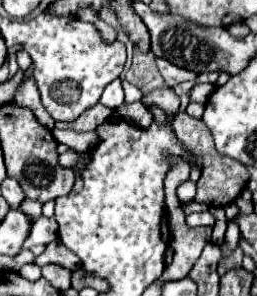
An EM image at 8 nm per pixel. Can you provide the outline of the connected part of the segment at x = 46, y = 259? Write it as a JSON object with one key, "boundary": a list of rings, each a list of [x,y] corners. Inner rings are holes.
{"boundary":[[[51,242],[45,248],[45,252],[33,260],[33,264],[37,264],[37,266],[57,264],[57,266],[63,266],[63,268],[67,268],[71,272],[75,272],[75,270],[81,268],[79,266],[79,258],[73,252],[69,252],[65,246],[55,246],[55,242]]]}

